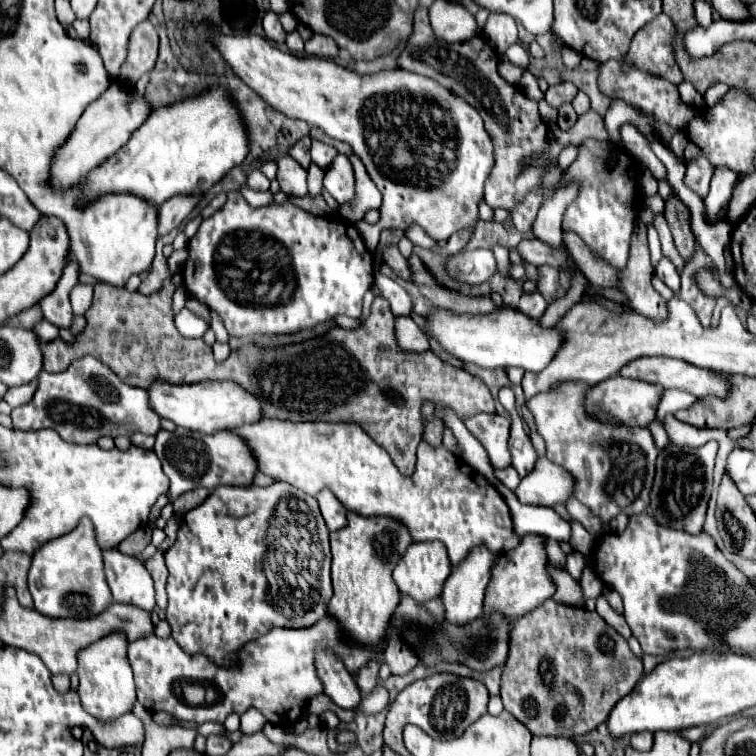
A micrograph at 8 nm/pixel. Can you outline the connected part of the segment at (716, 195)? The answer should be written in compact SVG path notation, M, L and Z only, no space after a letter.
M723 168L715 170L715 174L711 178L711 190L703 198L703 204L705 204L705 212L703 214L705 214L705 222L707 224L715 222L719 212L729 204L735 180L737 180L737 174L733 170L723 170Z

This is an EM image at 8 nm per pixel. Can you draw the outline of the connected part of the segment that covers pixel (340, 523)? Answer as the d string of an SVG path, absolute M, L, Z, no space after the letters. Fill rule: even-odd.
M321 490L317 494L317 500L319 500L321 514L327 522L327 528L331 532L341 530L343 526L347 526L347 508L335 498L335 494L331 490Z

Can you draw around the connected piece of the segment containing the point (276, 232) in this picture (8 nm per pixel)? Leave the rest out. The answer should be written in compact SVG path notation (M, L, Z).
M239 190L227 192L225 206L203 220L197 234L187 242L187 254L189 258L183 264L187 294L217 312L233 338L295 334L339 314L359 318L363 294L373 284L373 254L351 222L315 216L291 202L253 208Z

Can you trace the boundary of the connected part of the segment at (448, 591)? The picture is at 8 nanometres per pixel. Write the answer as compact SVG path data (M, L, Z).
M477 546L467 560L463 560L459 566L455 566L451 570L451 576L445 580L443 584L443 592L441 592L441 600L445 606L445 620L451 624L459 624L465 626L469 622L473 622L475 618L479 618L483 614L483 594L489 582L489 570L491 570L491 562L497 558L497 554L491 554L489 550L483 550L481 546Z

